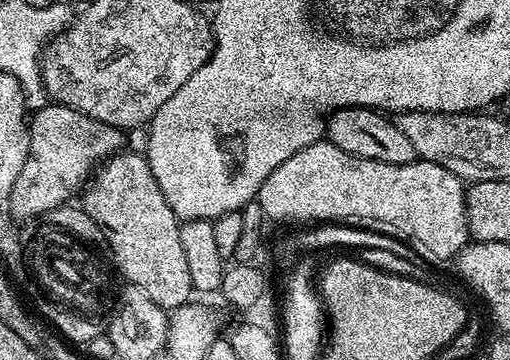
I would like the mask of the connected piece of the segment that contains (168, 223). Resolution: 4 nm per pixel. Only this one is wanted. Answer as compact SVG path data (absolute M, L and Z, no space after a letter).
M120 150L108 156L94 169L89 183L82 189L81 207L103 232L106 247L111 247L115 264L123 271L127 284L136 284L157 302L157 306L174 310L192 299L189 269L181 246L178 216L169 206L146 155Z

